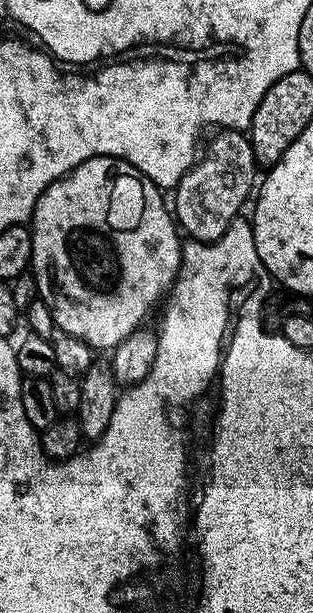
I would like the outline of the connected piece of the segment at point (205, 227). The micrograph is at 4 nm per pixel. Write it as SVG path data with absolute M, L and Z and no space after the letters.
M219 130L214 133L215 136L212 138L211 141L207 144L207 153L200 155L198 159L196 159L195 165L189 169L188 172L181 178L181 182L178 186L173 190L173 196L175 196L175 204L173 200L173 216L174 219L177 221L178 227L182 229L184 233L192 240L200 240L203 244L212 244L217 238L221 238L221 234L225 234L225 230L229 230L229 226L233 221L237 219L240 215L239 212L243 208L243 203L248 200L249 197L252 195L253 189L256 187L257 184L257 176L255 180L255 171L257 171L257 165L255 162L255 155L253 154L253 146L251 145L250 139L242 131L239 130Z

